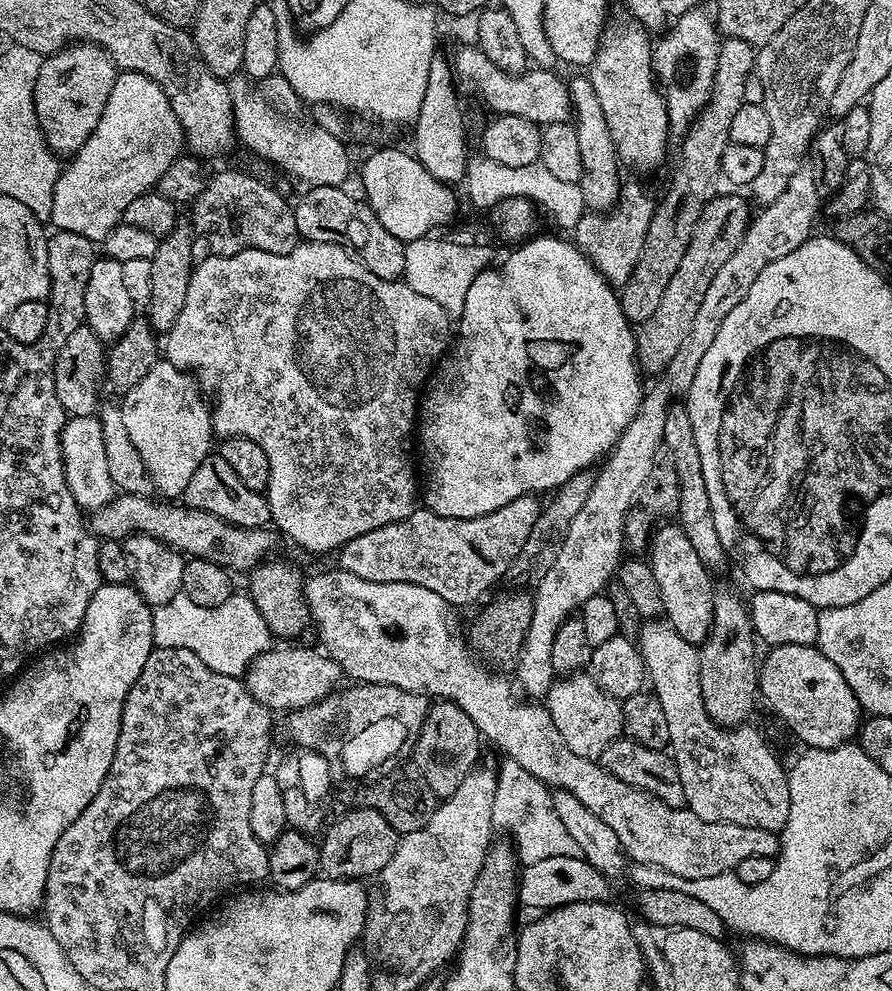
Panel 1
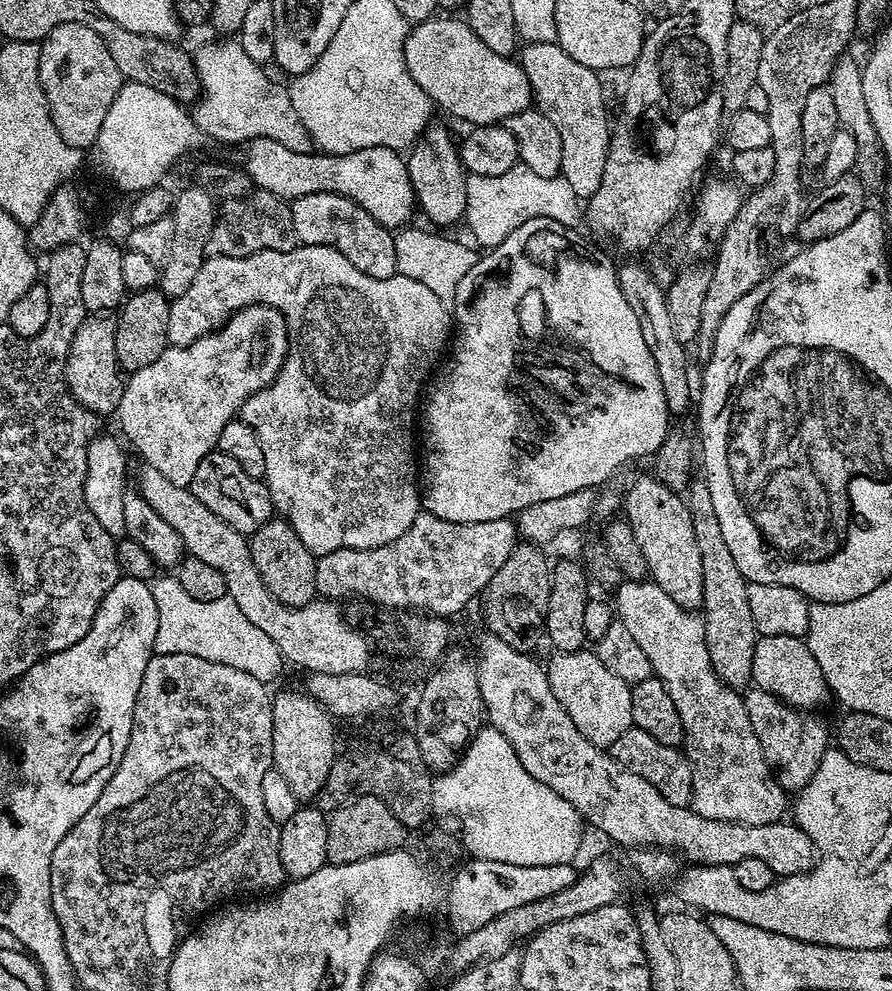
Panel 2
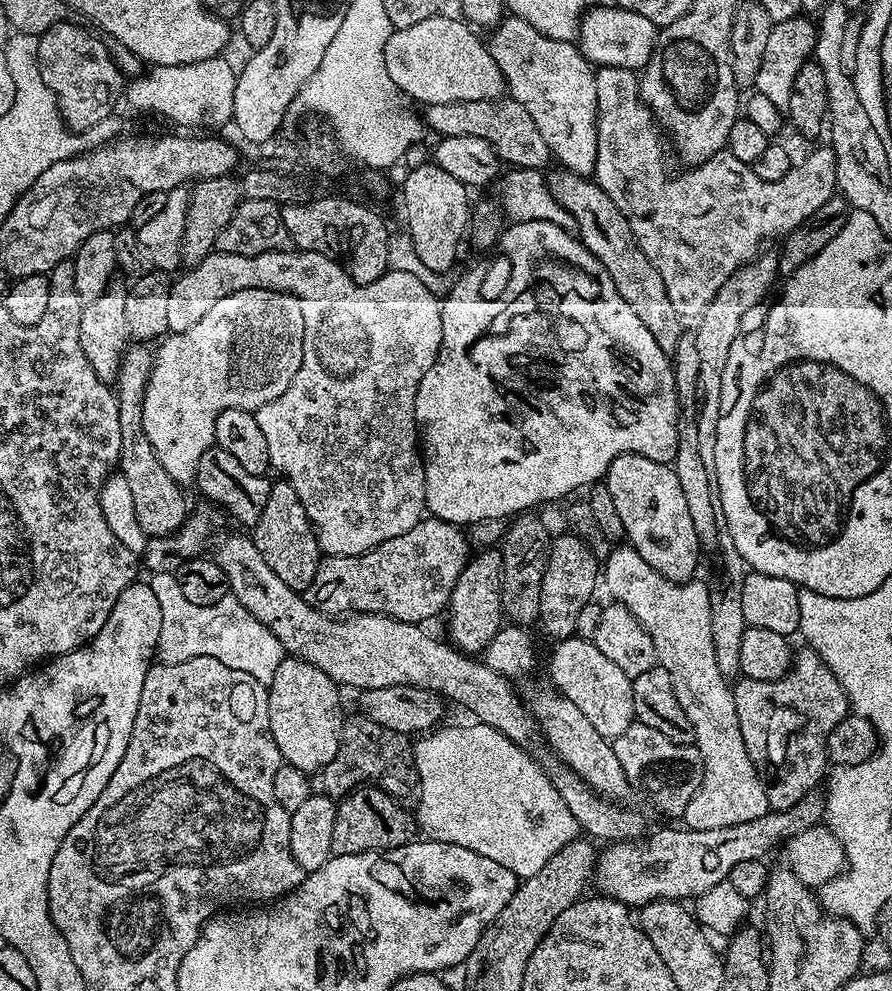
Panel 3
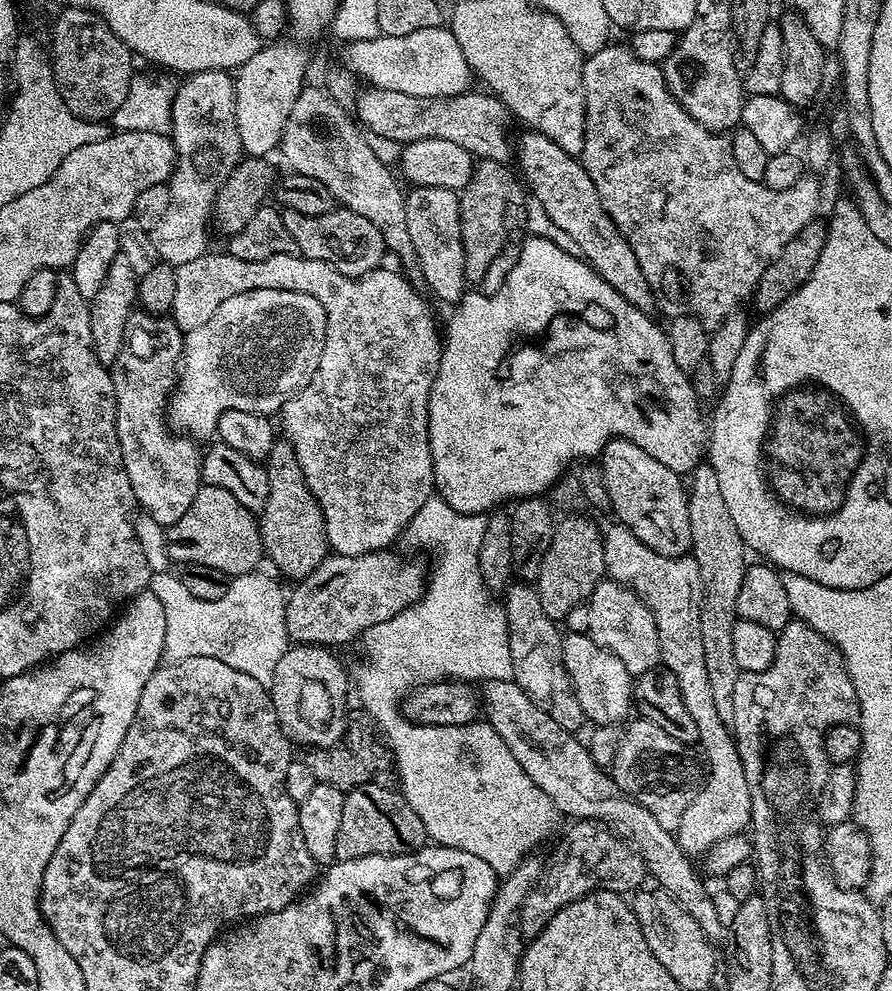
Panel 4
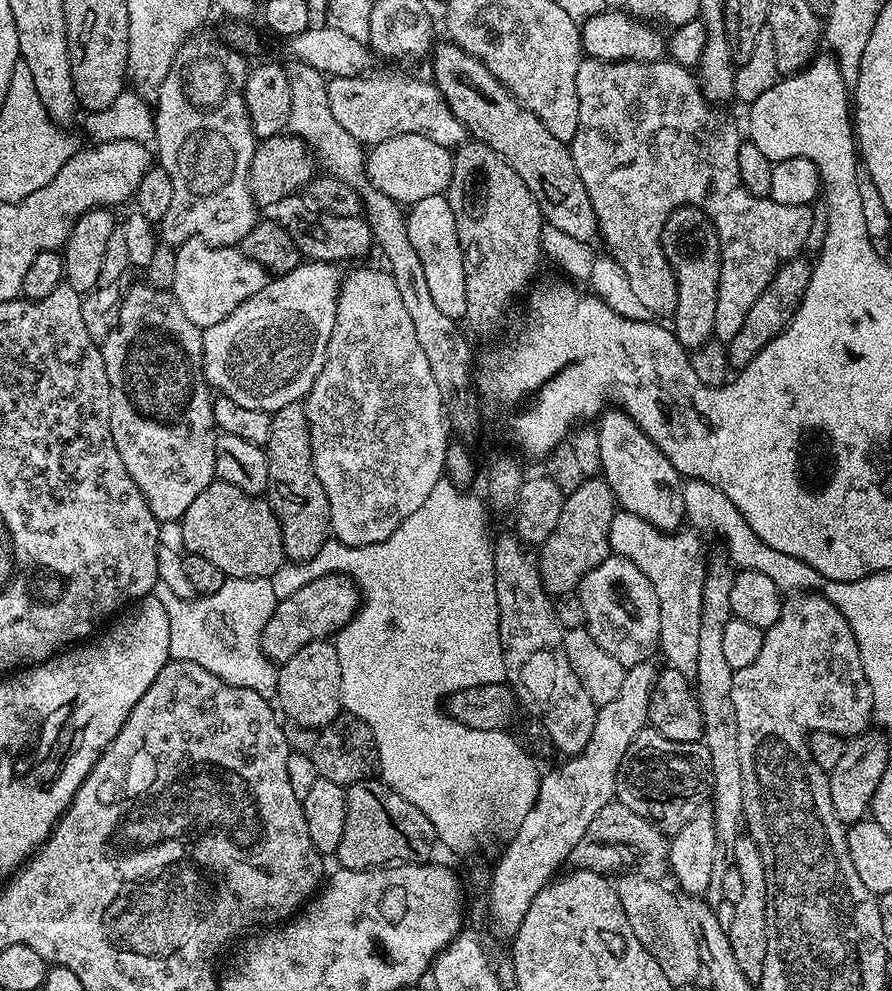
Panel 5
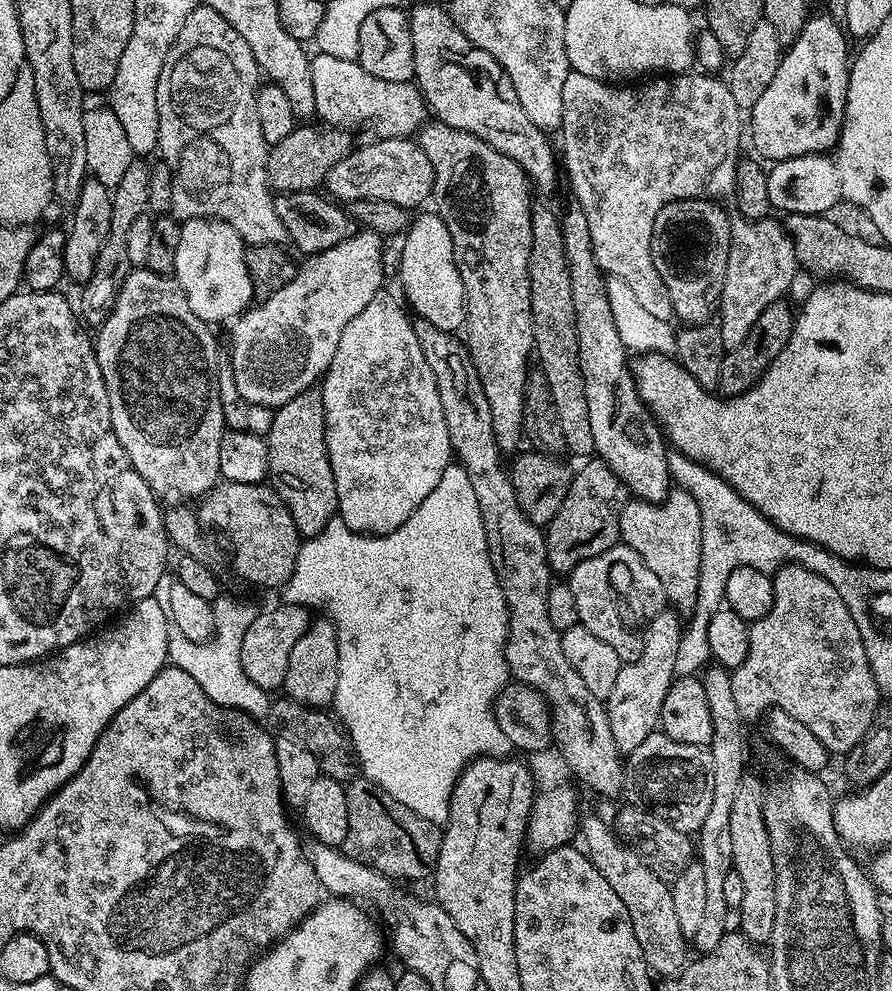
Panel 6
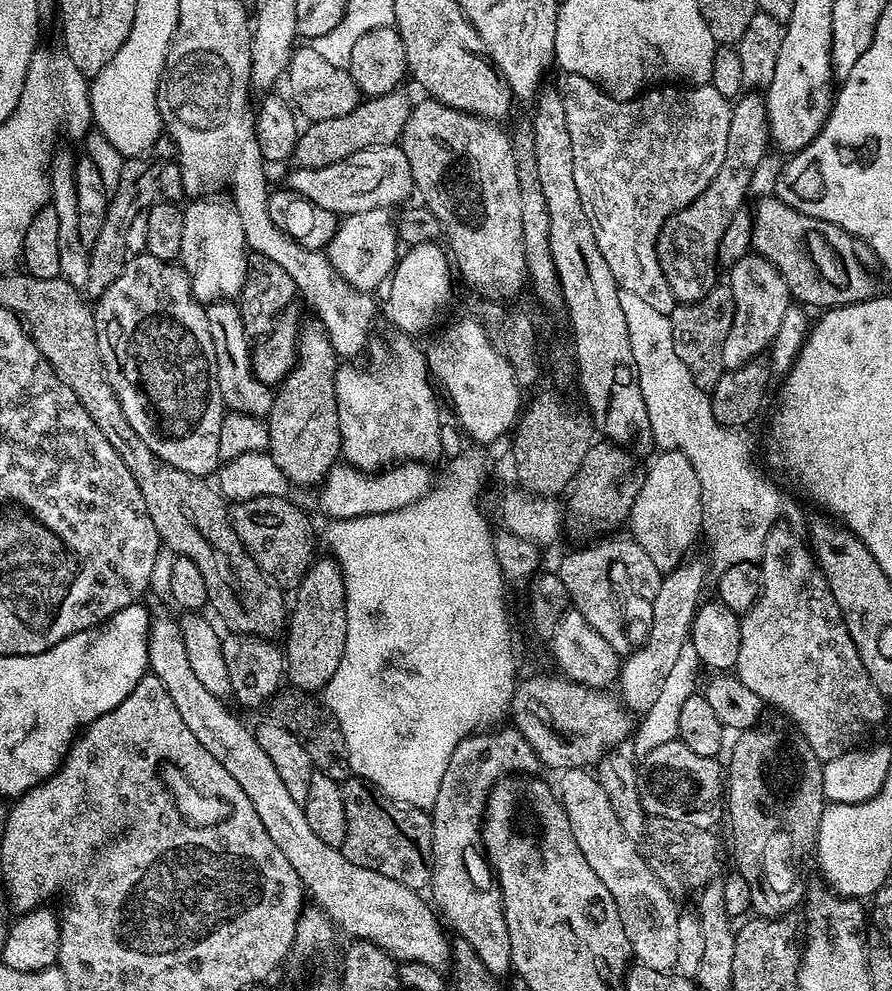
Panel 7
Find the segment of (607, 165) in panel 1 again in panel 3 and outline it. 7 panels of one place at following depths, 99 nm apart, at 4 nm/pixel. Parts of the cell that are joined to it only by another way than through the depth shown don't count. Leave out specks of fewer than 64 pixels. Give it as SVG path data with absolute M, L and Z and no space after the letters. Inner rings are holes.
M509 15L501 20L491 29L489 36L492 37L487 37L486 40L488 53L494 58L498 70L502 70L507 95L522 102L522 107L530 114L530 118L534 118L534 126L538 126L542 138L546 138L546 146L550 146L555 163L579 176L591 177L596 171L598 158L598 90L594 65L583 56L573 41L546 38L546 34L534 30L534 26L517 16Z

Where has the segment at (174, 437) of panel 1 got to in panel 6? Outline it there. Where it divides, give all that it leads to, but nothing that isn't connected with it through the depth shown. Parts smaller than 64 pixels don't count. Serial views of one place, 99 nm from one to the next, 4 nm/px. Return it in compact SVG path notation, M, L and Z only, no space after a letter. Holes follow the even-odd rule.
M356 230L342 242L338 242L338 246L311 253L305 259L308 261L297 267L294 278L286 282L282 290L272 292L259 302L253 303L231 325L230 371L236 377L238 392L242 394L242 398L275 410L290 402L290 398L313 387L323 377L334 358L334 350L338 350L338 338L342 338L346 322L350 322L354 314L362 314L370 298L377 296L383 289L380 287L384 284L384 252L380 249L380 244L382 238L377 232Z

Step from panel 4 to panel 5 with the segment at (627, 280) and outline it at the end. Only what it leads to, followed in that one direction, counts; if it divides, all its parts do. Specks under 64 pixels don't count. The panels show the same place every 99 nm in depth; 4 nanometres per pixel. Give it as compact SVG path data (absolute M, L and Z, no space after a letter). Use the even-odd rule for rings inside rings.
M437 43L431 49L431 79L469 137L490 146L494 154L518 170L518 178L526 182L526 190L530 190L530 194L534 194L534 202L538 202L543 223L591 245L599 237L600 227L594 208L590 206L586 186L582 186L582 178L578 178L578 166L574 166L571 147L554 138L554 134L550 134L550 130L546 130L533 112L525 108L509 88L498 82L482 62L466 54L466 50L457 44L443 43Z

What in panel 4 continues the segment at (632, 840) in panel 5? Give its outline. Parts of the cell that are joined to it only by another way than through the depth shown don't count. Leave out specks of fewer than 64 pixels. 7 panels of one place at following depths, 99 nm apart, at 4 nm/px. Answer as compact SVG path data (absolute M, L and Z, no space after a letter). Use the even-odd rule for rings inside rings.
M577 820L569 825L568 833L557 842L556 849L552 852L552 861L543 865L540 876L536 879L536 885L528 891L526 898L520 903L518 923L521 937L535 938L548 925L550 918L558 914L558 910L588 895L589 892L600 889L606 892L628 894L639 889L643 885L640 883L648 876L648 868L644 865L644 859L636 853L636 849L605 825L594 820Z

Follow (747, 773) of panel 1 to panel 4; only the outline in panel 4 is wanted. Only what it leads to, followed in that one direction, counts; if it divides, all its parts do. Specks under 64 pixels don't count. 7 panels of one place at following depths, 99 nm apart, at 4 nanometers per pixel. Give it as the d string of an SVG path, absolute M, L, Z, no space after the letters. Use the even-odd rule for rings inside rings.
M613 523L613 528L603 533L604 537L604 571L611 579L619 584L632 588L642 598L642 602L654 614L654 622L658 626L658 642L660 643L660 664L669 668L678 678L678 687L682 690L682 699L694 717L698 726L698 744L704 747L703 755L706 757L706 779L699 794L686 806L682 813L682 822L674 830L678 846L683 852L689 854L707 854L722 838L730 838L743 833L752 823L752 803L750 802L750 789L747 786L742 760L739 758L738 746L733 736L733 730L718 714L714 706L713 691L710 690L710 679L706 672L705 651L702 650L702 635L700 621L700 605L703 602L702 577L699 574L698 562L689 554L686 556L667 556L658 554L646 542L638 542L634 534L622 523Z

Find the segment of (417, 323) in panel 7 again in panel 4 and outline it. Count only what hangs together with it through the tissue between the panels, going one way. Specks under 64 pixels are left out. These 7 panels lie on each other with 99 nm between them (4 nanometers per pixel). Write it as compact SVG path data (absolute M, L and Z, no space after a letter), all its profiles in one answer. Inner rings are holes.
M442 186L413 187L405 195L406 226L414 242L414 254L418 254L423 283L444 304L455 306L464 297L464 251L460 229L460 197L451 188Z

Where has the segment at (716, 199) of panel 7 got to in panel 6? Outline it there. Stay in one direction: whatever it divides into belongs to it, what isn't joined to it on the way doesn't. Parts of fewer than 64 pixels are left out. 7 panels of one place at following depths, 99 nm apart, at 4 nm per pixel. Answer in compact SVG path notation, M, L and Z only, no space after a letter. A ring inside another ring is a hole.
M712 198L675 200L662 206L658 218L654 218L650 258L654 258L654 270L666 282L673 317L684 326L709 323L720 303L732 245L732 220L720 204Z

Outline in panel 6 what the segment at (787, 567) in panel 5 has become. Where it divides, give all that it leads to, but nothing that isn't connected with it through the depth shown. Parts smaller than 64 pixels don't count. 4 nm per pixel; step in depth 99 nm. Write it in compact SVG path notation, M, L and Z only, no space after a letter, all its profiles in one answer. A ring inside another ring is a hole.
M669 451L668 474L679 487L691 494L694 502L698 502L702 518L702 562L698 570L698 598L687 617L687 627L680 636L678 659L674 661L677 677L695 676L712 660L708 638L710 618L714 618L714 614L724 604L726 578L730 578L730 574L738 566L754 566L754 570L774 574L782 566L797 564L818 574L818 578L826 578L826 582L830 582L830 586L834 586L834 590L842 594L842 602L846 602L855 620L862 620L862 612L870 612L868 600L863 600L861 596L852 596L852 588L844 588L844 574L853 567L849 561L835 556L833 552L827 552L814 542L786 534L768 521L758 509L750 506L750 502L739 496L718 473L698 462L687 460L680 452Z

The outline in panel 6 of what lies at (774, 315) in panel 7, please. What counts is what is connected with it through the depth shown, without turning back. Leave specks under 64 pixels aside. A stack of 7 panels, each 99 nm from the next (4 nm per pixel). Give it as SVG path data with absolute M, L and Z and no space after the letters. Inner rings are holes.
M772 218L739 219L732 220L726 282L718 305L718 323L725 349L742 346L742 342L746 342L746 334L750 334L758 316L766 310L766 306L777 303L783 297L780 295L791 286L798 273L792 237L783 223L775 224Z

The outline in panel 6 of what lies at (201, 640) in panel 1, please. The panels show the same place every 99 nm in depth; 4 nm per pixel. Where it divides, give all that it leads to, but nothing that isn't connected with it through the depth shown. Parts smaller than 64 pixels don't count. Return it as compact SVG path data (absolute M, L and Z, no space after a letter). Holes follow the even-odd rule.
M226 596L217 597L213 607L217 629L212 639L194 642L182 635L171 637L168 641L169 661L173 667L190 674L215 704L227 706L232 710L243 710L256 718L267 717L269 710L272 709L273 697L246 677L241 662L242 638L253 622L256 610L240 600L234 601Z

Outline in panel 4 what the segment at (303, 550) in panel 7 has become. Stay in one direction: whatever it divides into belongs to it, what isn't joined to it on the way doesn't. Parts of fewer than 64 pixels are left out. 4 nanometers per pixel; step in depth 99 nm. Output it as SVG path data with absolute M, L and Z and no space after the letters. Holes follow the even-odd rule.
M204 484L200 487L198 494L194 494L194 502L190 502L190 510L186 510L176 524L167 525L166 533L169 558L176 566L210 566L235 578L257 571L261 567L260 560L265 559L257 513L242 506L242 502L222 490L222 486Z

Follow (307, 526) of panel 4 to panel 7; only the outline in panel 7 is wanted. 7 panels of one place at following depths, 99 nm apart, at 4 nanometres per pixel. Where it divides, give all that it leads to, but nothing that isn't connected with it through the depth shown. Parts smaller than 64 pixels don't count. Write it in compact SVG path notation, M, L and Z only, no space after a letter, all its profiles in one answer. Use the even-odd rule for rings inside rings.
M313 322L299 329L298 332L298 359L296 365L292 367L292 372L284 380L284 383L279 385L278 391L272 397L272 409L270 414L266 417L266 423L268 425L268 450L269 456L274 458L274 462L278 466L278 470L282 470L282 474L286 474L289 485L296 486L301 484L302 487L308 488L313 486L319 486L324 483L324 479L327 478L328 472L331 470L333 464L337 463L341 459L342 453L340 450L340 431L338 430L338 402L336 401L336 395L334 394L334 382L336 381L336 369L338 367L338 357L334 346L328 340L327 328L321 326L319 323Z

